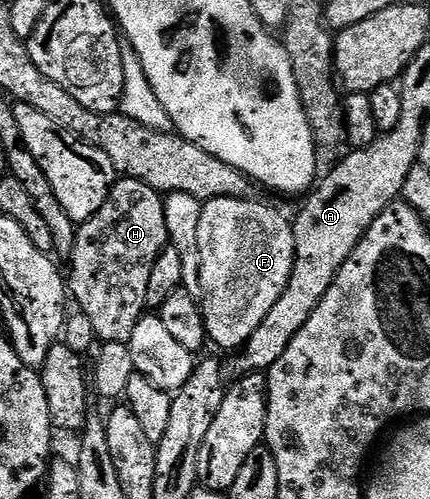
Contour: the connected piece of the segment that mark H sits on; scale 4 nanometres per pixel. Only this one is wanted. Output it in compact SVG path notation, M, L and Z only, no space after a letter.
M125 176L117 179L106 202L102 202L102 210L98 210L94 218L83 221L76 229L76 241L70 257L70 296L71 299L72 296L76 299L76 304L80 307L81 314L88 319L97 341L127 344L134 334L134 326L138 326L140 317L145 315L148 308L146 290L150 283L150 274L154 271L154 262L158 262L158 254L169 247L164 201L165 197L146 186L146 182L138 182Z

